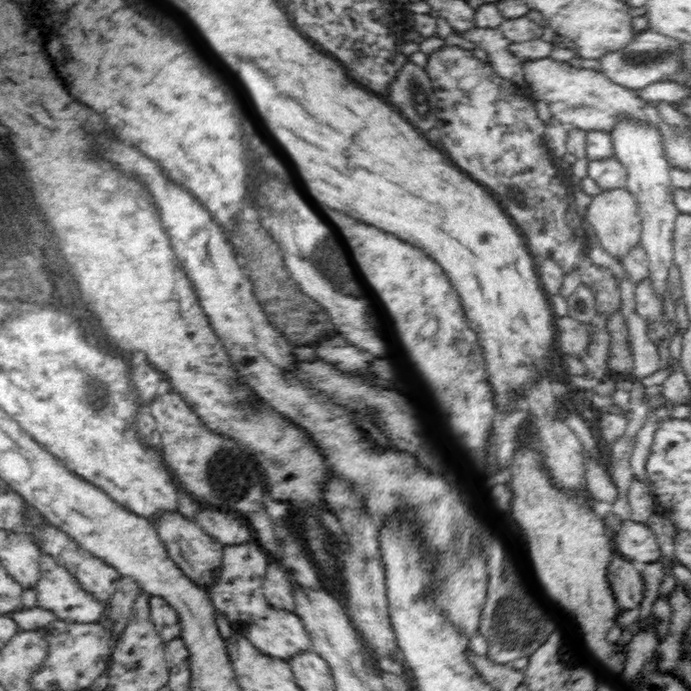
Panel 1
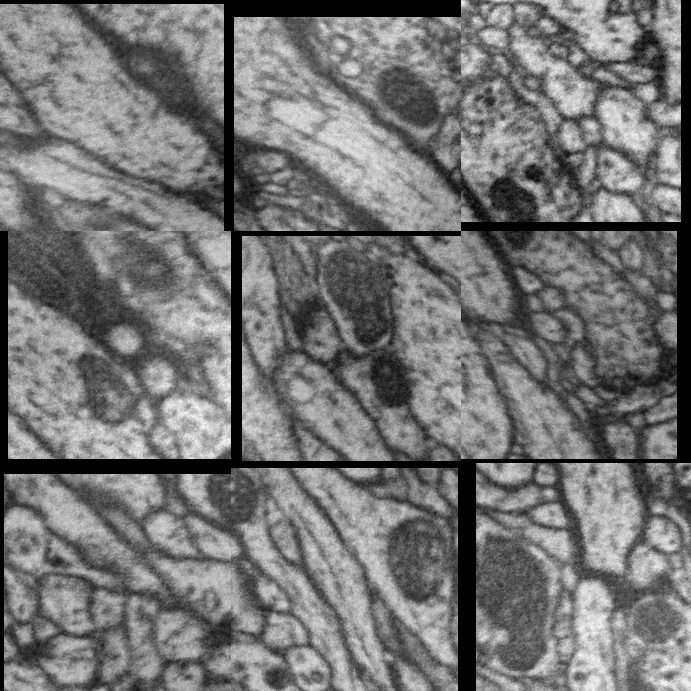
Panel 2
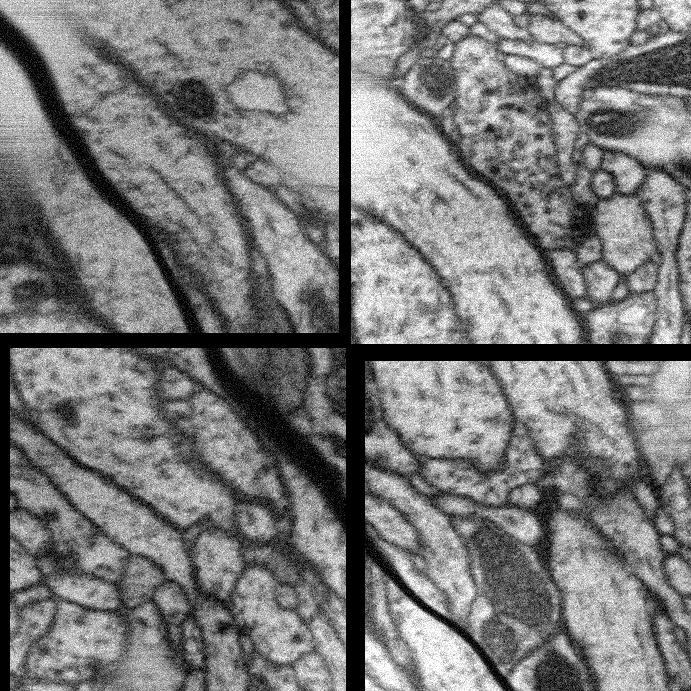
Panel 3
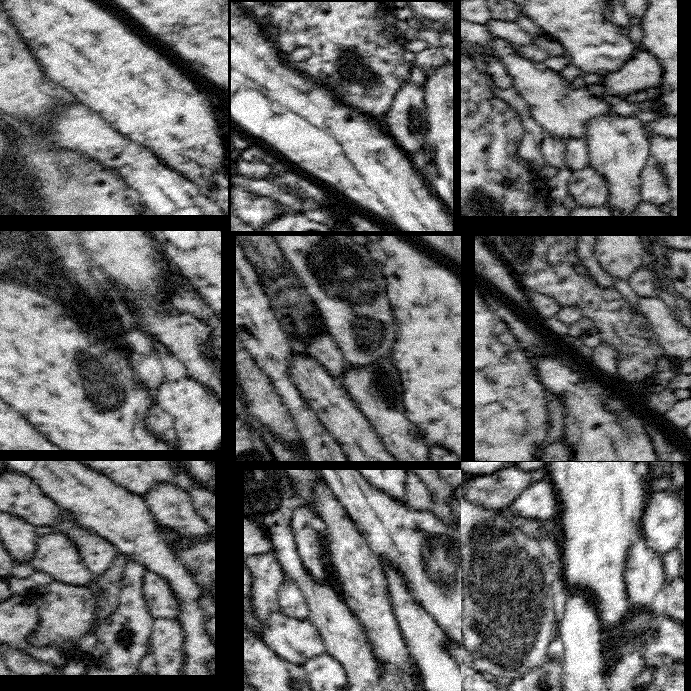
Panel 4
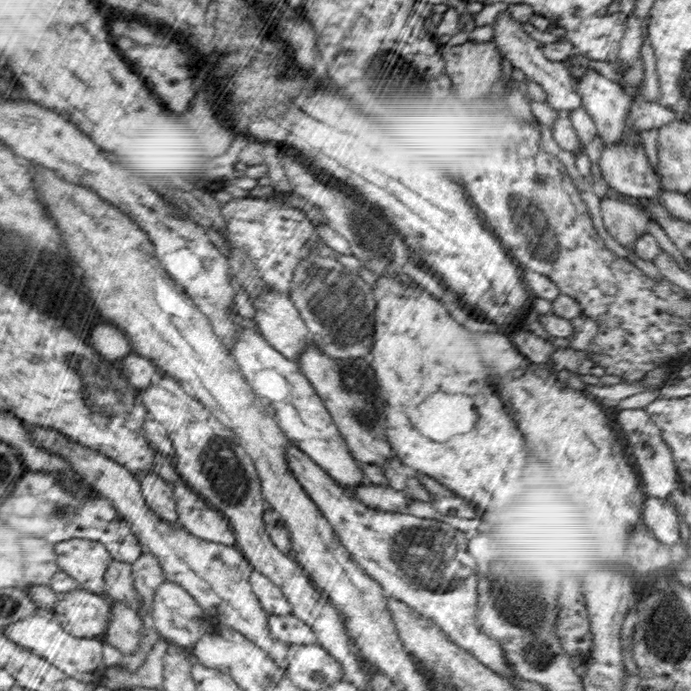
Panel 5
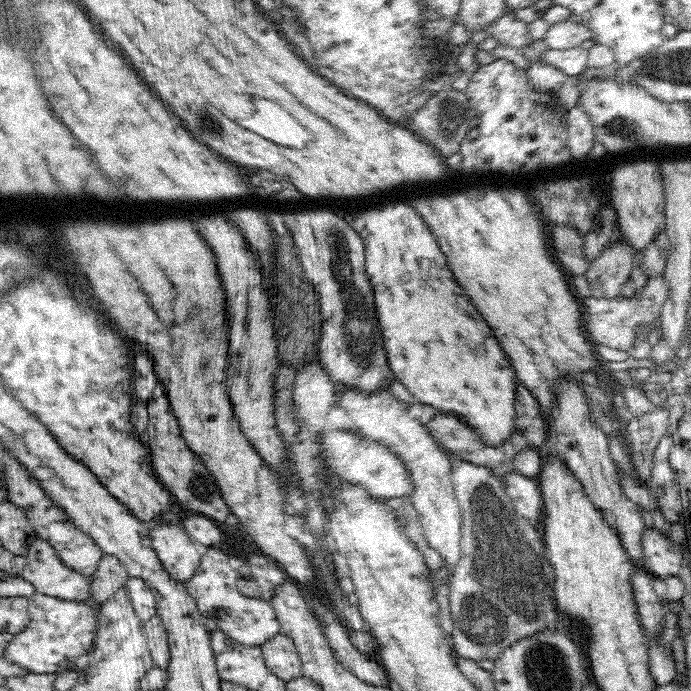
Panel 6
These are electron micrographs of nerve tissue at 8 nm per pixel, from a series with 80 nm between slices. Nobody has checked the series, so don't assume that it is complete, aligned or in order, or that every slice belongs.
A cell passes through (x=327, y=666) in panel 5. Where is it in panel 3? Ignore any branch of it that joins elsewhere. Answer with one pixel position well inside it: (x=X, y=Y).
(x=311, y=671)

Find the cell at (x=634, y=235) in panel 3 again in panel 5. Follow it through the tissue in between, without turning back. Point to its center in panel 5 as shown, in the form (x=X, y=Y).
(x=624, y=224)

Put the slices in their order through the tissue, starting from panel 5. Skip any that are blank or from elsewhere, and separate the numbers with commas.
5, 2, 4, 1, 6, 3

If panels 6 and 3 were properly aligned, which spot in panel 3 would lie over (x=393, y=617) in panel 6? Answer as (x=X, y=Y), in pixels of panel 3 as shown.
(x=431, y=638)

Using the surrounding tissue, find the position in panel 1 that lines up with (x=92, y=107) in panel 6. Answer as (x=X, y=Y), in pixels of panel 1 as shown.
(x=116, y=79)

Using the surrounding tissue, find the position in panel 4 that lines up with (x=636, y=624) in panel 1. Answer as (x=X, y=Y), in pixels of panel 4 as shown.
(x=653, y=635)

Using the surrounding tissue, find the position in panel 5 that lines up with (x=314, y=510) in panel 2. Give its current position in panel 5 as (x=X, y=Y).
(x=307, y=508)

